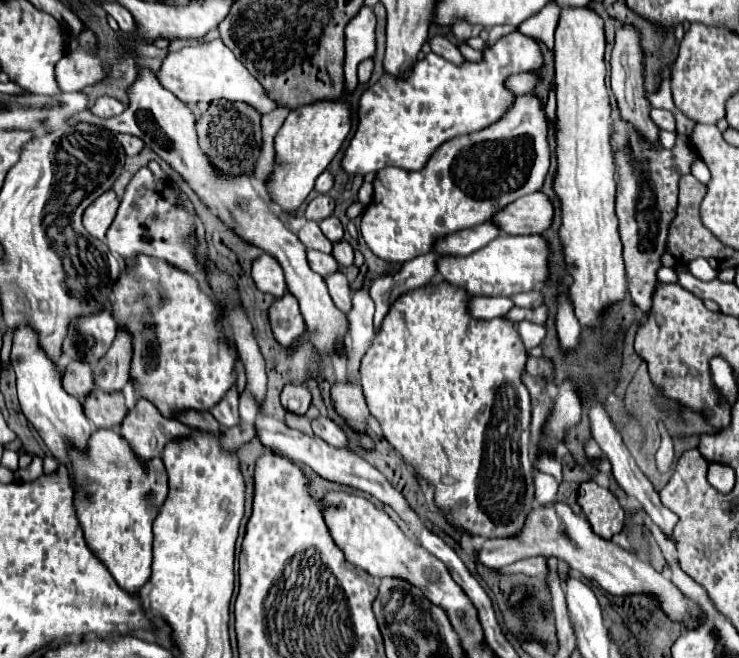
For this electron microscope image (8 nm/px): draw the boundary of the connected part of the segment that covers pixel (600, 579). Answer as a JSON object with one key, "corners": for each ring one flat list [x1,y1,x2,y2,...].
{"corners":[[551,504,549,508,535,508,533,514,527,516,523,530,515,538,505,540,485,540,485,544,477,550,477,562,485,568,503,568,517,560,529,556,555,556,565,560,573,570,581,572,585,578,597,582,605,592,615,596,631,596,631,594,649,594,657,600,663,614,681,624,683,628,695,630,705,622,705,614,699,610,695,602,683,596,683,592,667,578,663,578,647,560,623,550,621,546,593,534,589,522,583,516,575,516,567,504]]}

